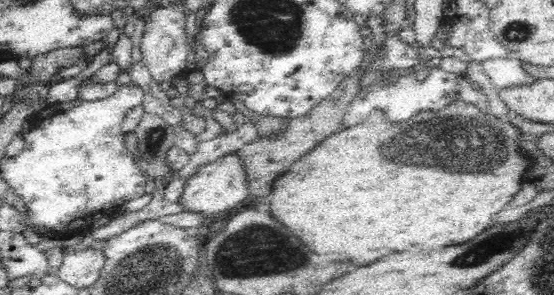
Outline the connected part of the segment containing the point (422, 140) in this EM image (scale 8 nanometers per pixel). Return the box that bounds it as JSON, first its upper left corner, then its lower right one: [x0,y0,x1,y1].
[267,102,529,276]

